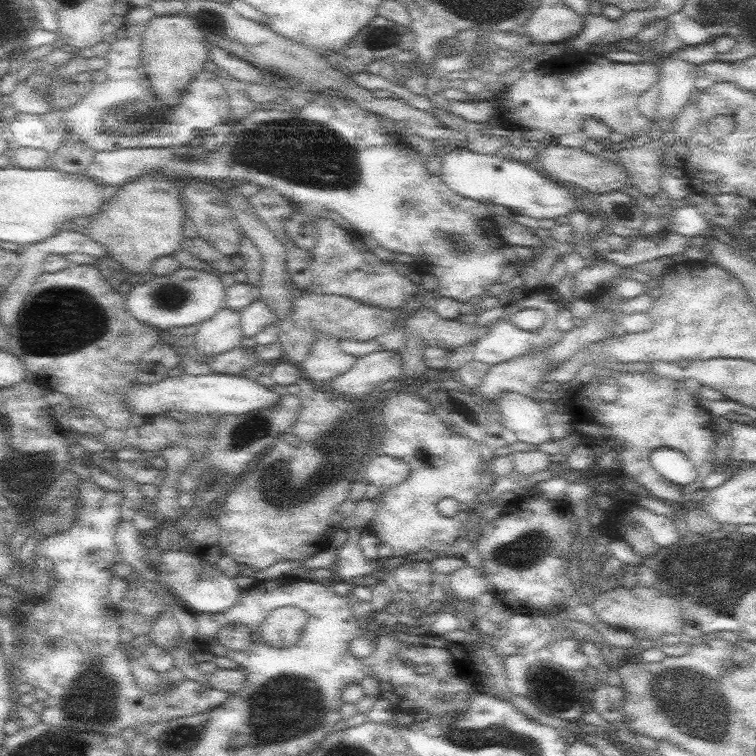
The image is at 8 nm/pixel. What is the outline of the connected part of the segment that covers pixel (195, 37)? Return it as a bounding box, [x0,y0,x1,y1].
[142,13,211,110]

